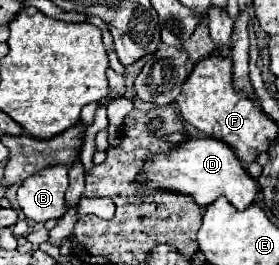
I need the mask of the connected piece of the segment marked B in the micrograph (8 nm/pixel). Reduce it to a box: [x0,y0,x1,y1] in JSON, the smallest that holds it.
[18,165,68,221]

